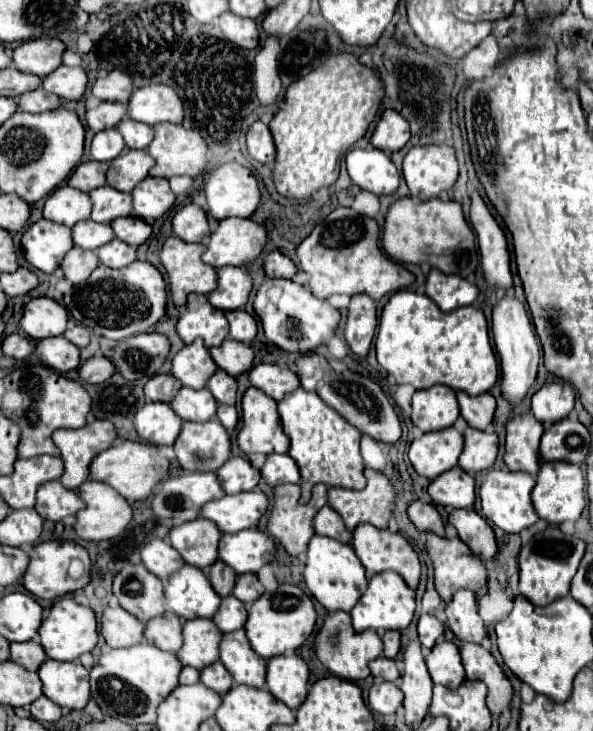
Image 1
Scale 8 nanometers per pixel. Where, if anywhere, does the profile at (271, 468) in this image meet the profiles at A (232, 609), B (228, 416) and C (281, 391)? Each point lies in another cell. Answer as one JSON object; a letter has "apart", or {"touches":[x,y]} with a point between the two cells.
{"A":"apart","B":"apart","C":"apart"}

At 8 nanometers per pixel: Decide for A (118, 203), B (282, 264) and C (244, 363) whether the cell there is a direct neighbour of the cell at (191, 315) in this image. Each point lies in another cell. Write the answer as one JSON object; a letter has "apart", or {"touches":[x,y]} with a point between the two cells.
{"A":"apart","B":"apart","C":{"touches":[220,345]}}

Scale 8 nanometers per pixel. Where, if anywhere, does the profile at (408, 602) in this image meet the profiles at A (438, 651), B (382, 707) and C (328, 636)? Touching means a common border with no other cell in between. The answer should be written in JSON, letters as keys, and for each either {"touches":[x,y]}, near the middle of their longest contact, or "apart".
{"A":"apart","B":"apart","C":{"touches":[363,630]}}

